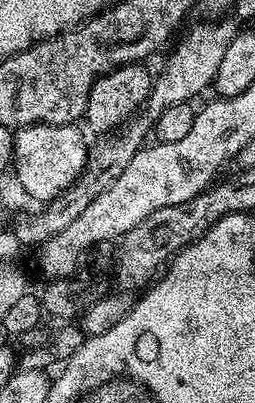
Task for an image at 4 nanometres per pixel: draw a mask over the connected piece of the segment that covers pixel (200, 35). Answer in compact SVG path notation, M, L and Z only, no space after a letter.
M224 18L221 22L200 22L197 26L186 30L175 39L176 47L174 47L174 42L171 49L167 51L169 54L168 59L164 62L164 71L153 77L152 91L148 99L144 101L144 105L136 113L129 114L128 121L115 132L97 137L95 139L97 142L91 143L84 170L74 185L66 188L66 192L59 194L54 201L41 205L37 209L40 210L37 214L17 220L16 238L18 241L39 244L72 224L82 214L86 204L90 204L90 200L94 200L94 196L98 196L98 192L102 192L107 186L114 184L114 180L118 180L118 176L122 176L122 168L126 168L126 164L130 164L130 160L134 160L136 153L144 149L150 135L156 129L158 116L162 116L162 112L166 112L166 108L170 108L173 104L192 102L195 94L200 94L204 89L208 90L213 85L222 56L225 55L226 48L235 37L238 25L232 18Z

